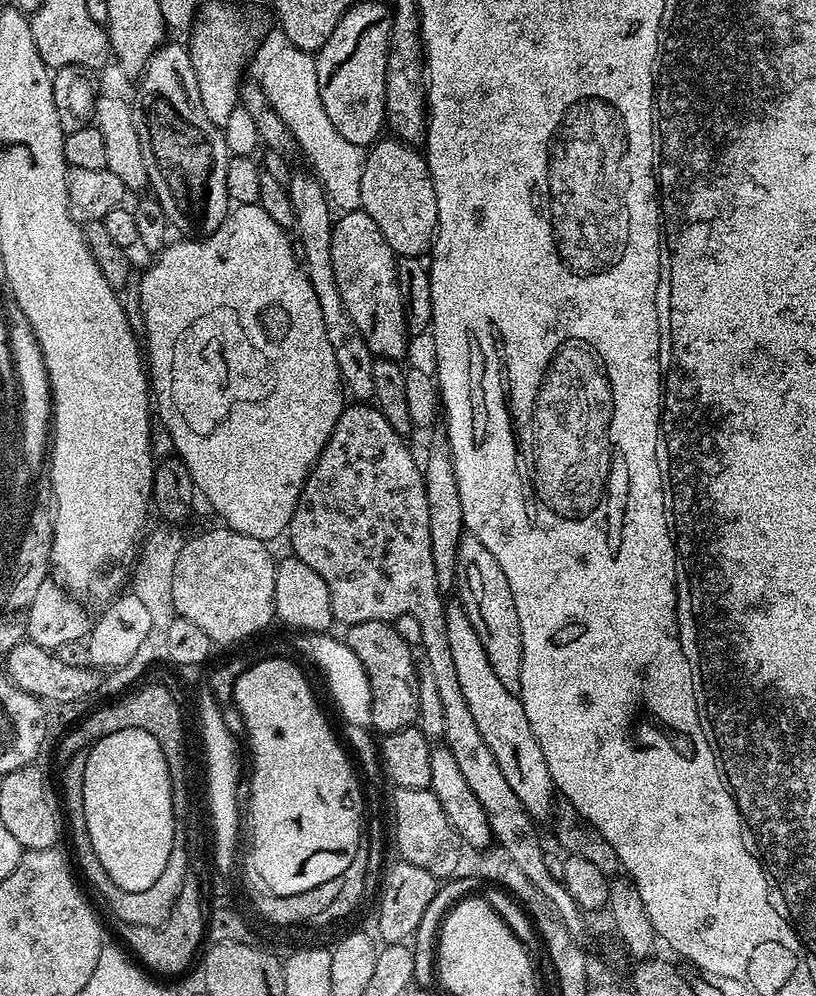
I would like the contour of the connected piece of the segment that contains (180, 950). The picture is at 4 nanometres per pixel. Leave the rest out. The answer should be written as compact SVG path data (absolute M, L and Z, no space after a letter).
M192 878L185 879L181 886L181 892L177 896L176 904L164 924L155 928L130 925L123 929L125 940L123 943L126 945L127 951L149 973L161 972L164 976L176 976L195 956L197 959L202 948L202 941L206 936L206 908L204 904L200 905L199 892L200 888L192 881Z

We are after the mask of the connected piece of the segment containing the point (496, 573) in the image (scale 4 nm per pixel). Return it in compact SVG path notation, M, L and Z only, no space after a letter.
M466 534L460 539L455 587L460 594L458 602L466 610L474 630L478 630L482 650L486 650L486 658L490 658L494 674L498 674L506 690L519 693L522 686L522 626L518 622L518 610L514 610L514 594L510 594L510 582L506 582L506 574L502 574L502 566L498 566L494 554L490 554L474 535Z

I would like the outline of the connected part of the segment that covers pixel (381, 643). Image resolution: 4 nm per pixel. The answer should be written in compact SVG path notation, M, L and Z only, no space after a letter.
M386 620L349 624L345 632L348 633L343 633L344 643L358 656L369 678L371 727L380 734L413 727L418 714L418 663L412 657L413 645L407 644Z

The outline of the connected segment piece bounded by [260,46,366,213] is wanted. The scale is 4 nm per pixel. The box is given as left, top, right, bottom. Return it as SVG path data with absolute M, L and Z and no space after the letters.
M283 47L264 64L264 73L260 76L264 96L268 99L269 106L276 111L277 118L288 127L289 134L308 155L315 175L328 193L329 201L334 202L337 209L340 207L341 213L357 211L362 198L365 149L354 142L346 142L346 138L334 130L334 122L330 122L326 115L326 106L322 106L322 98L318 94L315 55L303 52L300 48Z

